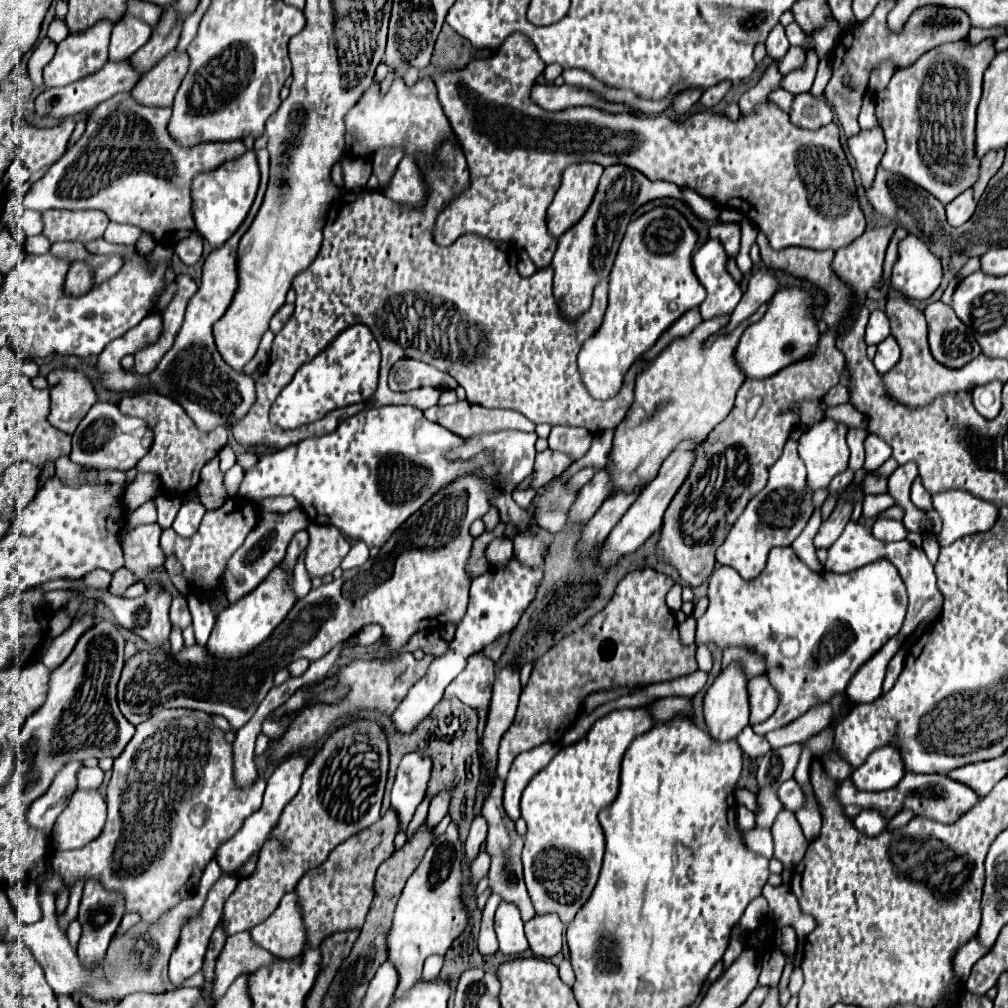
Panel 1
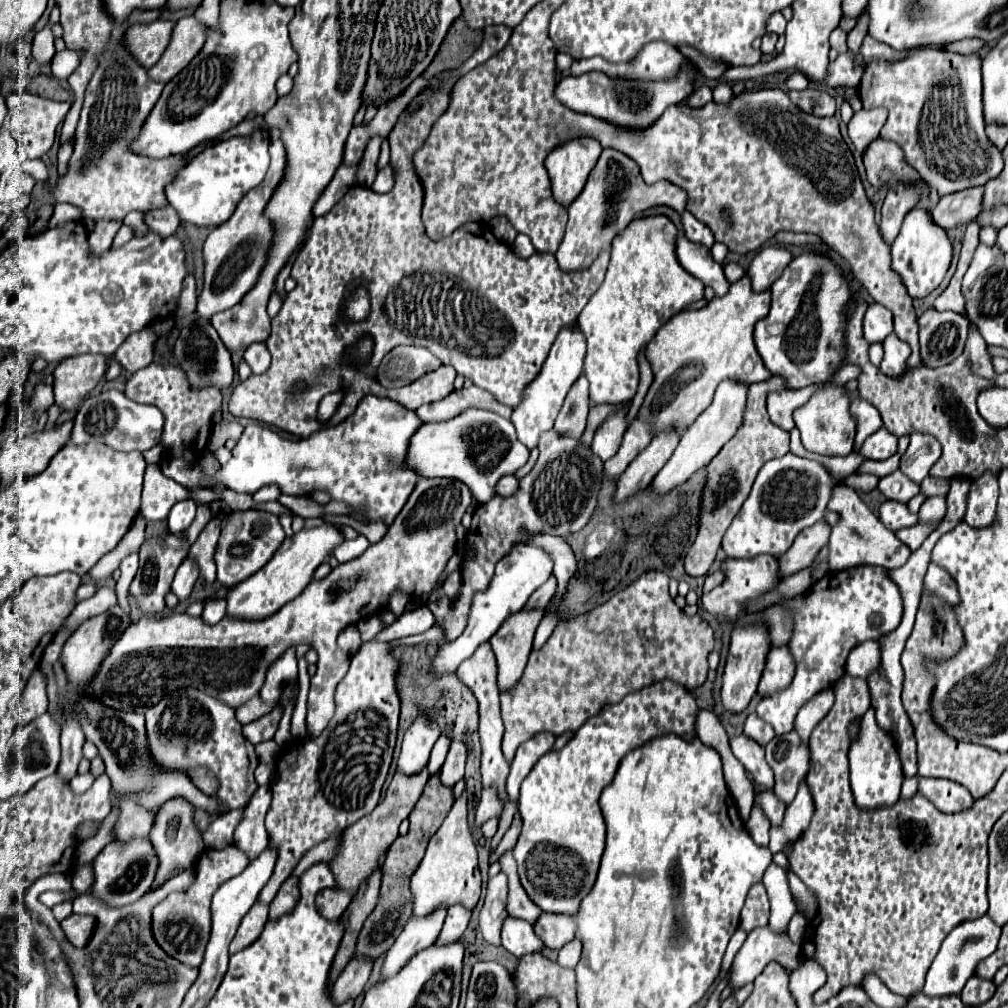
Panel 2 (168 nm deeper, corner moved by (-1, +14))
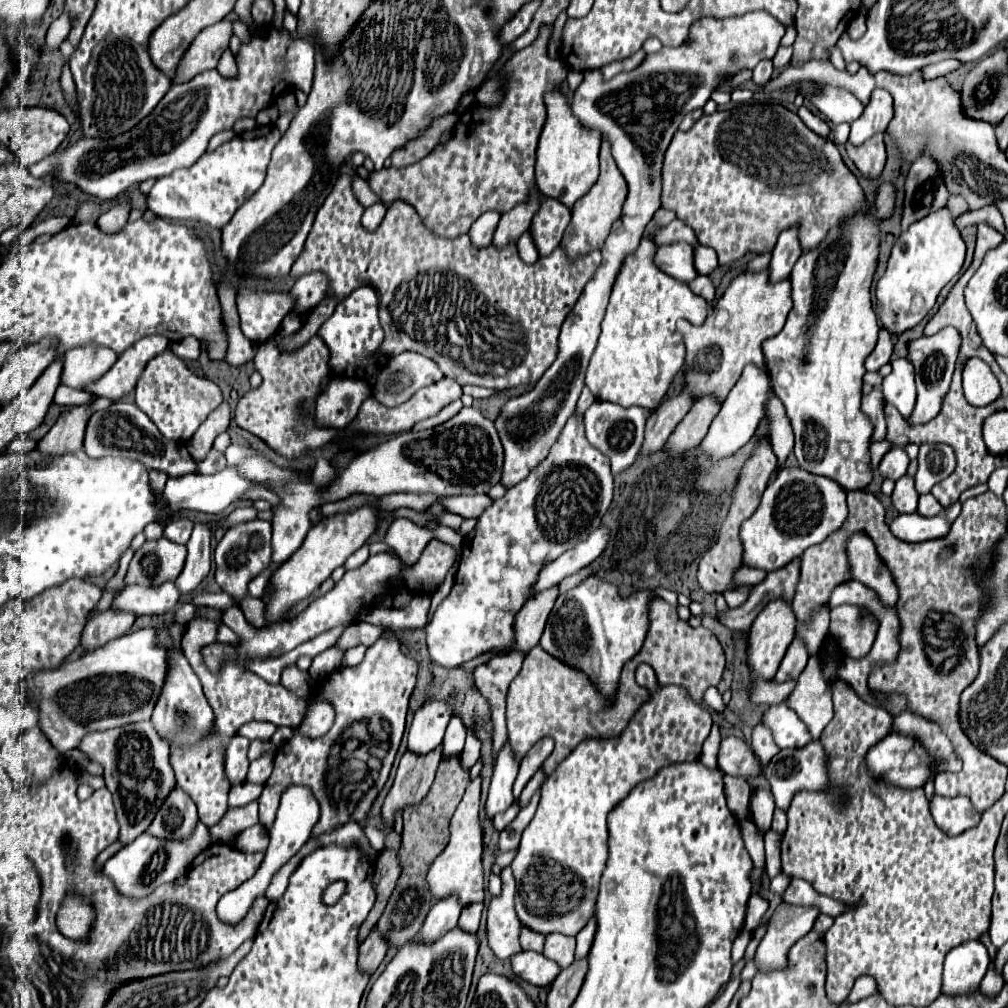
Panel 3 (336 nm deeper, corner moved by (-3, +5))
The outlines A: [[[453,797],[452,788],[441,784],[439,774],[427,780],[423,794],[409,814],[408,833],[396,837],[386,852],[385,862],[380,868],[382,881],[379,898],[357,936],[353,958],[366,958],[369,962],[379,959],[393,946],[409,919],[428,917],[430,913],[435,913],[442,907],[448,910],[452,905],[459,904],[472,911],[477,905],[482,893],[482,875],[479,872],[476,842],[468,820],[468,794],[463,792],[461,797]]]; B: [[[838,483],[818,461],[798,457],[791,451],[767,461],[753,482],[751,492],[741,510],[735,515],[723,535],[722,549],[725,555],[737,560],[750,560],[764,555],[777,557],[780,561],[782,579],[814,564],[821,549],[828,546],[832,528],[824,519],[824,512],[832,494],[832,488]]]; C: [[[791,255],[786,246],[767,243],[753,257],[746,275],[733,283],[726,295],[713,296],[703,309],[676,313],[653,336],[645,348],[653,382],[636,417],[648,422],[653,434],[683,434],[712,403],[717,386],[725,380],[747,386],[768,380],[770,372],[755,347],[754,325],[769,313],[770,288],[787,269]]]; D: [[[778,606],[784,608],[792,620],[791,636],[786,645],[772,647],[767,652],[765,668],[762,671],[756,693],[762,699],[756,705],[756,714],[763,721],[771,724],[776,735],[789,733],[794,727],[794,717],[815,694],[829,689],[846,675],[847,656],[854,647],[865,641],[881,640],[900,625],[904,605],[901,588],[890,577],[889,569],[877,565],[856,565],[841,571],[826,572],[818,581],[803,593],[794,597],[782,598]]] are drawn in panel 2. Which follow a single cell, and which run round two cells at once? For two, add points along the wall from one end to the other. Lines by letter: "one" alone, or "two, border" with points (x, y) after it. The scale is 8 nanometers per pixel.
A: two, border (454, 799), (410, 875), (412, 917)
B: two, border (823, 518), (800, 531), (792, 541), (791, 546), (777, 557)
C: two, border (746, 273), (751, 288), (754, 291), (769, 290)
D: two, border (786, 645), (791, 653), (795, 667), (793, 676), (789, 684), (783, 689), (762, 698)

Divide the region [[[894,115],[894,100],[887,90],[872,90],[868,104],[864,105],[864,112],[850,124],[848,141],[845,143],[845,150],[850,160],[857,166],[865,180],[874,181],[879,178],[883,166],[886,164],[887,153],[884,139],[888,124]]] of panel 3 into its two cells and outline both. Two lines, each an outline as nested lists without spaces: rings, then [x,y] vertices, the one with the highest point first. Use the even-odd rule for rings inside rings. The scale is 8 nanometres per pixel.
[[[872,90],[868,104],[864,105],[864,112],[850,124],[848,142],[859,146],[874,134],[884,133],[894,115],[894,100],[887,90]]]
[[[877,133],[859,146],[845,143],[845,150],[850,160],[857,166],[865,180],[874,181],[879,178],[886,164],[887,153],[884,139],[886,134]]]

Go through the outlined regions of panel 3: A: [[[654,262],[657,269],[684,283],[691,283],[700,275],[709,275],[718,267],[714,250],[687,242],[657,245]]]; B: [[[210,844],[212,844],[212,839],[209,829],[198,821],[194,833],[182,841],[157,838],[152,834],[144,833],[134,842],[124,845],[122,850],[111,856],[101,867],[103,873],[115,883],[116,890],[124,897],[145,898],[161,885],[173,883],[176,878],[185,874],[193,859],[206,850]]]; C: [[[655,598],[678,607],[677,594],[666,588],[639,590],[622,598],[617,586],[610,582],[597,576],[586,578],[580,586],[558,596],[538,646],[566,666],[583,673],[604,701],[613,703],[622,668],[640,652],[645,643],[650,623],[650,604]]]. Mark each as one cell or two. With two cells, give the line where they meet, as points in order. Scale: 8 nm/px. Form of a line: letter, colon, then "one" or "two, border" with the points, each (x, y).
A: two, border (693, 245), (693, 265), (700, 274)
B: one
C: one

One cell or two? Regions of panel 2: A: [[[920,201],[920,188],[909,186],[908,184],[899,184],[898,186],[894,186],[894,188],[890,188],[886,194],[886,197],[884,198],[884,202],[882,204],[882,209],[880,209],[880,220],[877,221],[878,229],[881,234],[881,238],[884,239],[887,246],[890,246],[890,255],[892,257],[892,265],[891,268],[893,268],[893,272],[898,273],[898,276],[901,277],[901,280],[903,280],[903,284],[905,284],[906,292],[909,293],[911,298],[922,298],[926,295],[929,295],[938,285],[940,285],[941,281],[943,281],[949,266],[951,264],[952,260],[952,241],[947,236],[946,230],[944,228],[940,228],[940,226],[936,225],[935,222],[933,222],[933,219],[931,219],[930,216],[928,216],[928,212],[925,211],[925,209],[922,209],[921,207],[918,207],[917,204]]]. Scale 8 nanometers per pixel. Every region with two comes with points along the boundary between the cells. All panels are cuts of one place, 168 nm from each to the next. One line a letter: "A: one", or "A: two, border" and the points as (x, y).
A: two, border (916, 206), (903, 218), (890, 246)

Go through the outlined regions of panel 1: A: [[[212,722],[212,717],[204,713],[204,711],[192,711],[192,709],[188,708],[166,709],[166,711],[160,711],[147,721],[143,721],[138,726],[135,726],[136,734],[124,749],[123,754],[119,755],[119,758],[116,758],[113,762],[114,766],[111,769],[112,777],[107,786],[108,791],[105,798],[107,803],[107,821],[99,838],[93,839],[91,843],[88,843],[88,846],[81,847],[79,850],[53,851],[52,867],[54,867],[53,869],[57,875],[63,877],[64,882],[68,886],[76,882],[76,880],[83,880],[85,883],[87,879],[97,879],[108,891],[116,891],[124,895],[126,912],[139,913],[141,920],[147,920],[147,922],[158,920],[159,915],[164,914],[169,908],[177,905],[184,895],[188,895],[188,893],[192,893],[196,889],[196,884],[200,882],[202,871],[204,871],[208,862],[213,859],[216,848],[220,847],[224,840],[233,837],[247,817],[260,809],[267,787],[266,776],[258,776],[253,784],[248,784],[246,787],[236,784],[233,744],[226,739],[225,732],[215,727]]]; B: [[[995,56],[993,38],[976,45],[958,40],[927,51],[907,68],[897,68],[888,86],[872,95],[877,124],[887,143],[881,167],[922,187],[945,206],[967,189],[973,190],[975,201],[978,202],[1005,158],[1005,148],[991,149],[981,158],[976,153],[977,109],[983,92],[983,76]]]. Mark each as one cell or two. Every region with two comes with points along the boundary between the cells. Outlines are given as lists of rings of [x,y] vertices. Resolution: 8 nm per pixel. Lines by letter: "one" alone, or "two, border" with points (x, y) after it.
A: one
B: two, border (981, 158), (978, 178), (971, 188)

